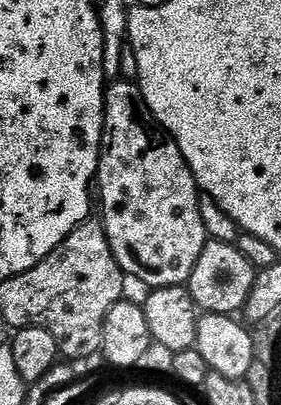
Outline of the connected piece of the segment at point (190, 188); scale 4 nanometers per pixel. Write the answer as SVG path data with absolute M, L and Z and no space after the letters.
M114 81L105 88L106 113L102 117L102 149L98 157L98 174L96 176L96 191L102 194L102 216L100 222L106 228L106 236L110 242L112 253L120 265L122 274L131 280L139 279L146 286L146 289L156 287L180 287L189 284L192 277L192 269L196 269L196 261L200 261L200 253L207 245L208 236L204 221L201 219L200 188L194 180L192 169L180 153L176 141L167 135L159 123L154 122L153 113L146 108L142 99L142 88L134 81Z

